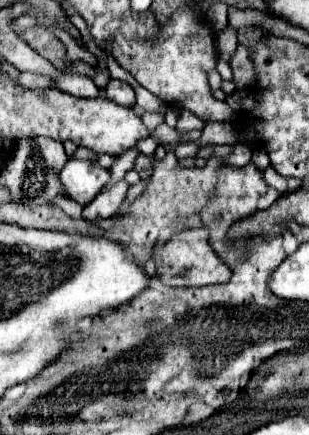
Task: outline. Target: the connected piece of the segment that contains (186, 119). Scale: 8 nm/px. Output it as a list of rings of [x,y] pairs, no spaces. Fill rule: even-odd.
[[[181,110],[179,112],[179,122],[177,122],[177,130],[201,130],[207,122],[199,116],[195,116],[193,112],[187,112],[187,110]]]

